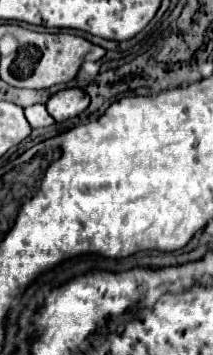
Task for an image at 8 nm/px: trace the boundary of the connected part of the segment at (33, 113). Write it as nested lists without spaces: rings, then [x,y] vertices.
[[[35,104],[35,106],[25,108],[25,118],[31,122],[31,128],[43,128],[43,126],[53,124],[53,118],[49,116],[49,112],[43,104]]]

